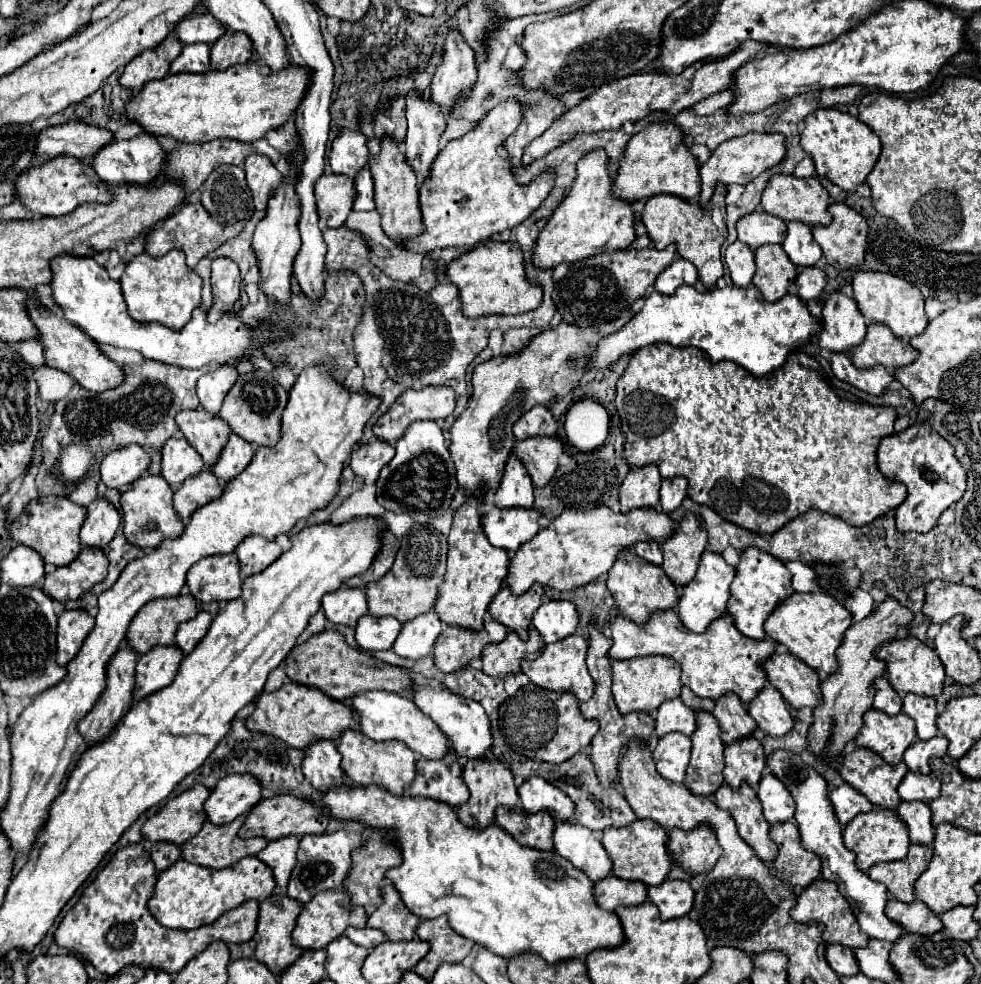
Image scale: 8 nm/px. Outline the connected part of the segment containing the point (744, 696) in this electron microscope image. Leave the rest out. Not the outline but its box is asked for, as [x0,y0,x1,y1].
[608,610,776,704]

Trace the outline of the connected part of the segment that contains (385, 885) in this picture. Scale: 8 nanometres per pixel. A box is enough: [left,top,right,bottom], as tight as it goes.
[368,880,420,942]

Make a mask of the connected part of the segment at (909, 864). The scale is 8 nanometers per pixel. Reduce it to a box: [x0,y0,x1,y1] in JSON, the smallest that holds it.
[868,844,932,902]

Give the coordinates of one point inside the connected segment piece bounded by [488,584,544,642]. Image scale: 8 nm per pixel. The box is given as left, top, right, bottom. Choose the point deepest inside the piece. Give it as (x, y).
(515, 612)

